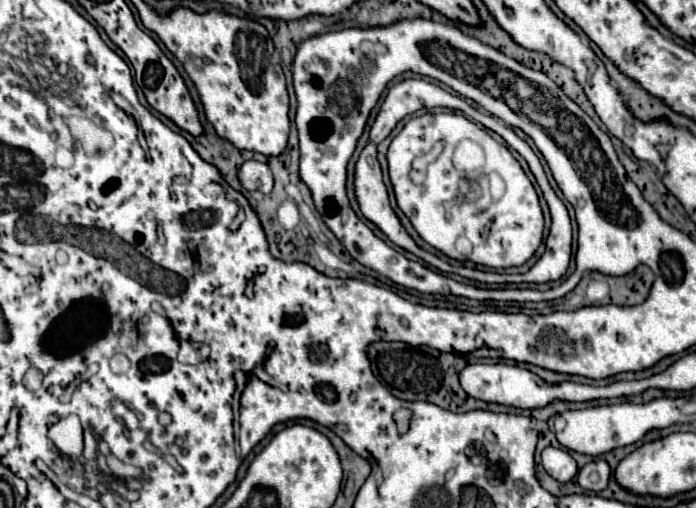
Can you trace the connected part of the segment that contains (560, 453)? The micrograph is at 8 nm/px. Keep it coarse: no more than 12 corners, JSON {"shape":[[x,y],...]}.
{"shape":[[543,450],[543,468],[567,484],[577,476],[577,462],[567,450]]}

